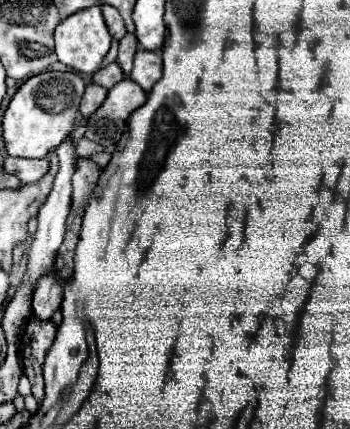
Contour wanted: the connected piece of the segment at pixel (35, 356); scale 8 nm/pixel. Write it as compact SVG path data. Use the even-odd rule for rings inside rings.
M31 316L23 334L23 368L37 402L43 400L43 362L53 344L57 326L51 320Z

